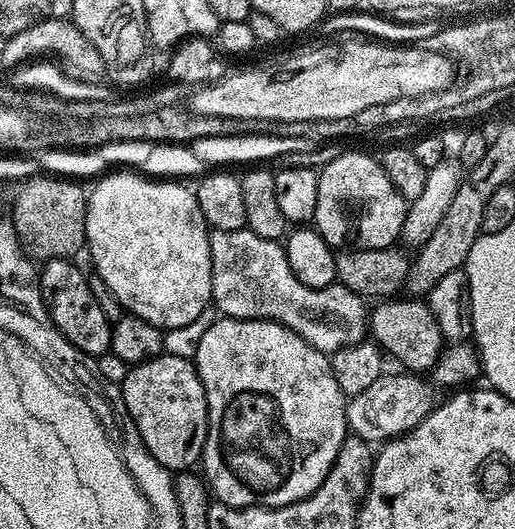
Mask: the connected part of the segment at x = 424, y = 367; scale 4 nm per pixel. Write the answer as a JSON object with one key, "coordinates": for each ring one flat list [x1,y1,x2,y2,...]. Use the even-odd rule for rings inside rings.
{"coordinates":[[400,299,380,300,378,302,378,304,376,304,379,306,377,306,376,309,372,308,370,310,370,313,369,313,369,333,370,333,370,336,373,338,374,344,378,345,380,350,382,350,382,352,384,354,386,354,386,356,388,358,390,358,390,360,392,357,393,360,400,361,400,363,403,364,400,366,402,366,402,368,404,370,410,371,416,375,426,374,432,368,432,366,435,365,437,359,439,358,439,354,442,353,445,348,445,342,443,339,443,332,441,331,441,329,439,327,437,327,437,319,433,319,433,311,422,300,419,300,419,299,411,299,411,300,415,300,415,301,399,301,399,300]]}

